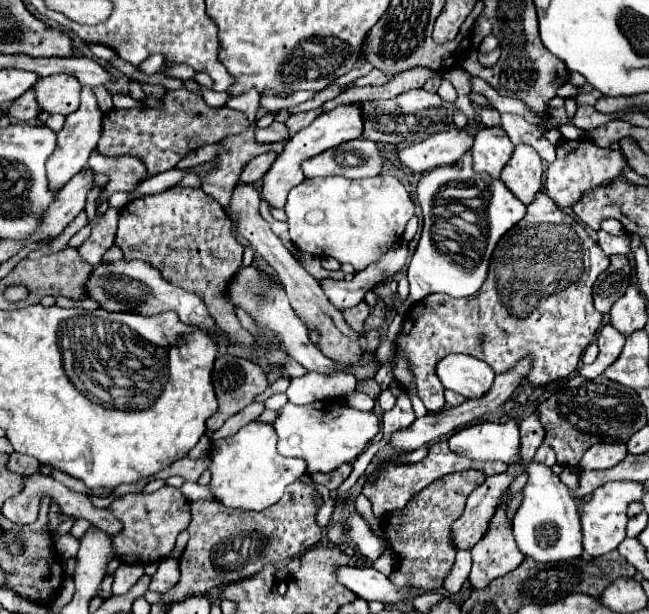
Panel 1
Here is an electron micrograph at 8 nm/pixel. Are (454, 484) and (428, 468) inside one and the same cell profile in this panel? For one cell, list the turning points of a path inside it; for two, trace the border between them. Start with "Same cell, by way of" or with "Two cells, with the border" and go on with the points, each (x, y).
Two cells, with the border (408, 502), (412, 500), (414, 494), (420, 493), (426, 486), (431, 485), (433, 481), (442, 479), (450, 474), (476, 469), (485, 472), (486, 476)

